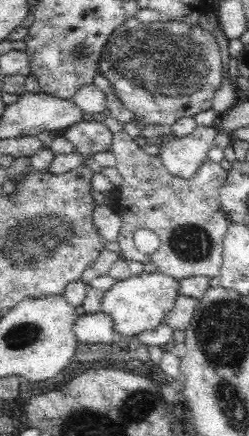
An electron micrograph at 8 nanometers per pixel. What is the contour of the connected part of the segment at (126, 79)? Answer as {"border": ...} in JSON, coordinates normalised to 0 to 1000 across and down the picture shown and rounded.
{"border":[[[534,41],[510,44],[494,57],[466,62],[446,76],[442,87],[430,89],[426,108],[410,115],[410,126],[394,140],[394,167],[434,181],[450,211],[482,227],[494,241],[534,257],[550,273],[574,273],[582,282],[614,287],[695,287],[703,273],[719,268],[779,268],[803,255],[847,250],[851,232],[863,222],[867,209],[888,200],[896,181],[896,158],[888,158],[888,117],[880,106],[855,89],[847,76],[823,76],[823,69],[799,67],[799,60],[763,60],[759,55],[675,50],[618,50],[618,53],[558,53]]]}

